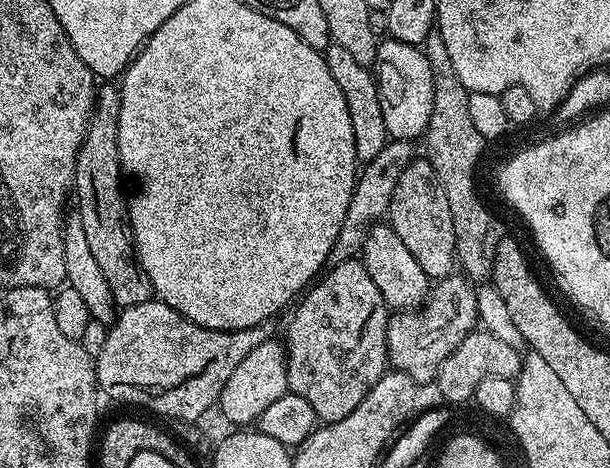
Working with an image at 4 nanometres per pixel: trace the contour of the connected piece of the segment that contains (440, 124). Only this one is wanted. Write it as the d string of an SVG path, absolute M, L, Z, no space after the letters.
M437 29L431 31L430 36L426 39L424 50L428 57L428 65L432 65L432 89L434 90L434 96L432 97L432 117L428 121L428 129L424 136L424 144L426 143L426 151L424 151L424 155L425 158L429 159L432 169L436 169L436 177L440 177L440 185L444 185L444 197L448 197L448 209L452 209L452 225L456 229L457 266L464 272L465 278L471 281L479 281L478 279L489 280L494 274L494 254L496 253L496 245L504 238L504 231L502 231L501 225L498 224L497 217L494 216L480 200L478 200L478 187L474 184L474 170L478 167L478 158L482 155L484 140L480 137L480 132L472 126L472 117L468 114L468 97L470 96L470 92L466 90L466 86L462 84L460 77L456 77L456 68L452 66L452 60L448 54L448 48L444 45L444 37L440 37L440 33Z

